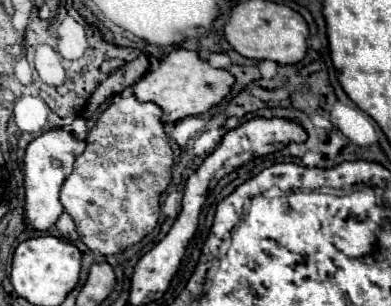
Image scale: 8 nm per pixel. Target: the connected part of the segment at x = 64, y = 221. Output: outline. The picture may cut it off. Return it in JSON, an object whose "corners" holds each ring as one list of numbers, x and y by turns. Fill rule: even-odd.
{"corners":[[64,212,60,218,58,218,58,222,56,222,56,228,58,228,58,232,62,234,62,238,66,238,66,240,70,240,70,242,76,242,80,236,76,234,76,228,74,228,74,222,72,222,72,218]]}

